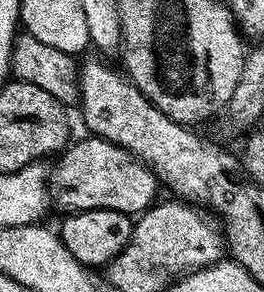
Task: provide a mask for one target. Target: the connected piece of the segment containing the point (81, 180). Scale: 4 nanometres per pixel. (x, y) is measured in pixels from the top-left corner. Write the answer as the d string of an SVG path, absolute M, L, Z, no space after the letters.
M92 134L86 140L74 139L56 157L57 165L52 165L49 173L49 199L52 207L62 208L62 213L72 214L83 210L119 210L130 214L140 214L158 199L159 181L153 171L130 152Z

